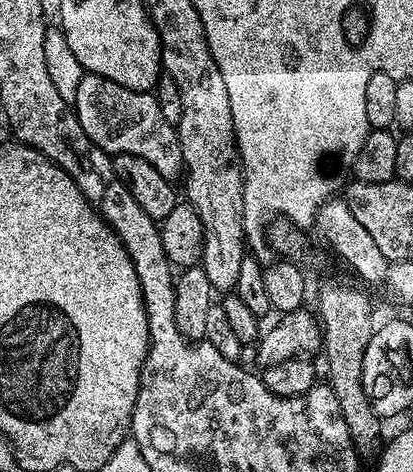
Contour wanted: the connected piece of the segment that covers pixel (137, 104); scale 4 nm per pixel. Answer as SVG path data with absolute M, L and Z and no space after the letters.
M90 73L75 87L73 110L81 121L81 129L93 142L114 157L132 155L145 157L161 177L172 181L183 175L183 154L176 124L165 121L165 113L161 113L161 105L149 91L134 91L117 85L117 81L109 81L100 75Z

